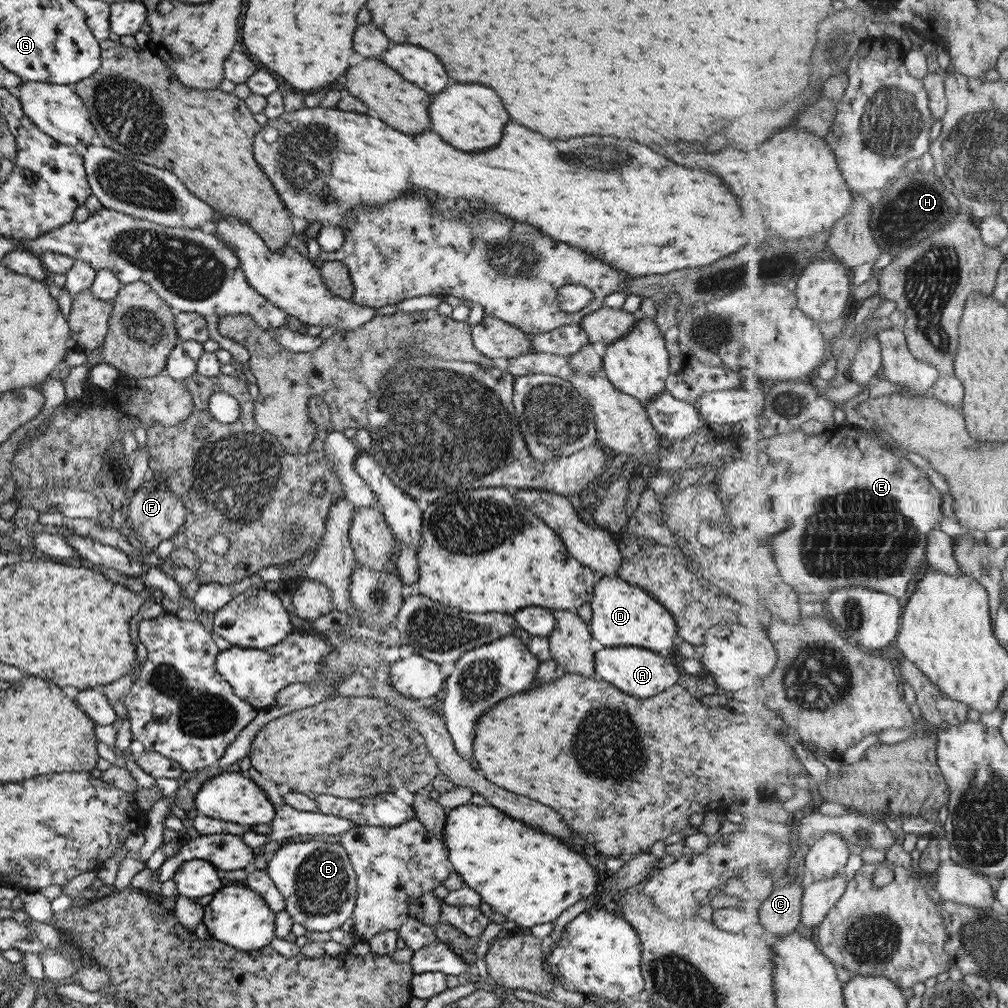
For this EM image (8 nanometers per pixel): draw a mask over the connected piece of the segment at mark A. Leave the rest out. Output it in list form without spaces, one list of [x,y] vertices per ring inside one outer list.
[[[603,647],[594,653],[595,676],[612,684],[621,692],[639,699],[646,699],[677,682],[679,672],[675,663],[665,654],[654,653],[639,647]]]

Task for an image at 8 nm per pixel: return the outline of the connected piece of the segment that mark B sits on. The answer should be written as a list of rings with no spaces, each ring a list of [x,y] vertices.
[[[313,840],[285,844],[273,854],[264,871],[283,896],[284,911],[294,924],[303,926],[305,930],[329,932],[339,929],[351,917],[356,876],[341,845]]]

